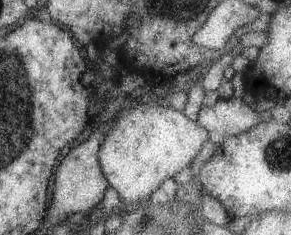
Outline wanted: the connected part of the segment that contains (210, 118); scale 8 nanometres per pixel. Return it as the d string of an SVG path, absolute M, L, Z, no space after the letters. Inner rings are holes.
M231 97L219 99L211 108L201 106L196 123L208 132L208 140L214 146L220 145L225 137L247 132L253 124L266 115L257 113L242 100Z

